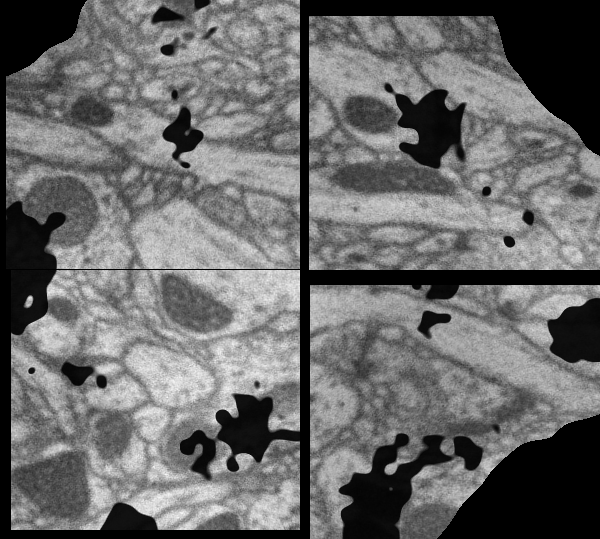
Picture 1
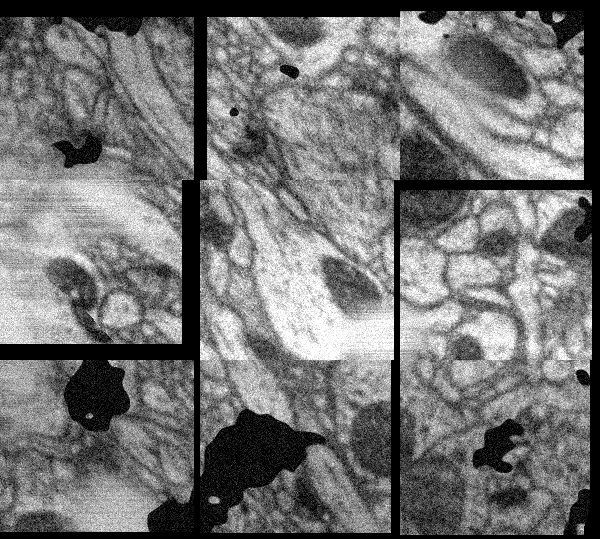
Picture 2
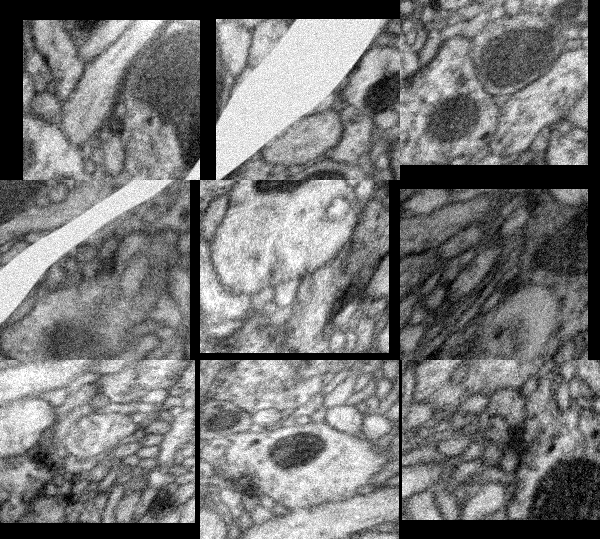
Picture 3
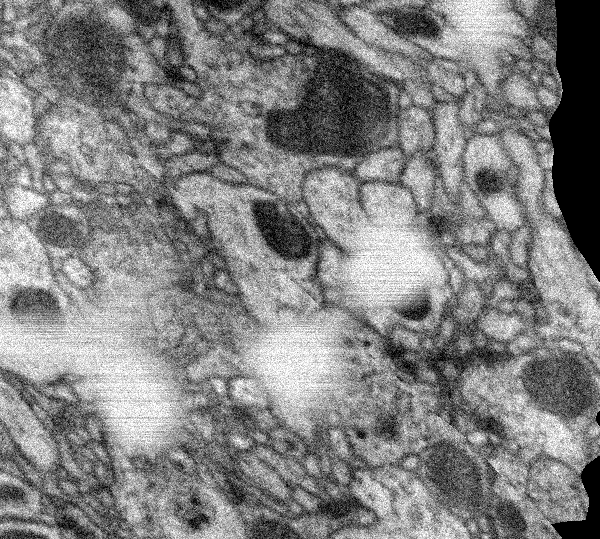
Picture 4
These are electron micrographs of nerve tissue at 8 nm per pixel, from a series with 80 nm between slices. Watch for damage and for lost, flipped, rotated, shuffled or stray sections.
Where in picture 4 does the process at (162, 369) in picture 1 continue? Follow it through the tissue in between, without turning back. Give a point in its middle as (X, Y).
(332, 197)

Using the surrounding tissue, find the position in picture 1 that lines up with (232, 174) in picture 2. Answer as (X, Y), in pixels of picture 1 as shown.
(357, 313)

